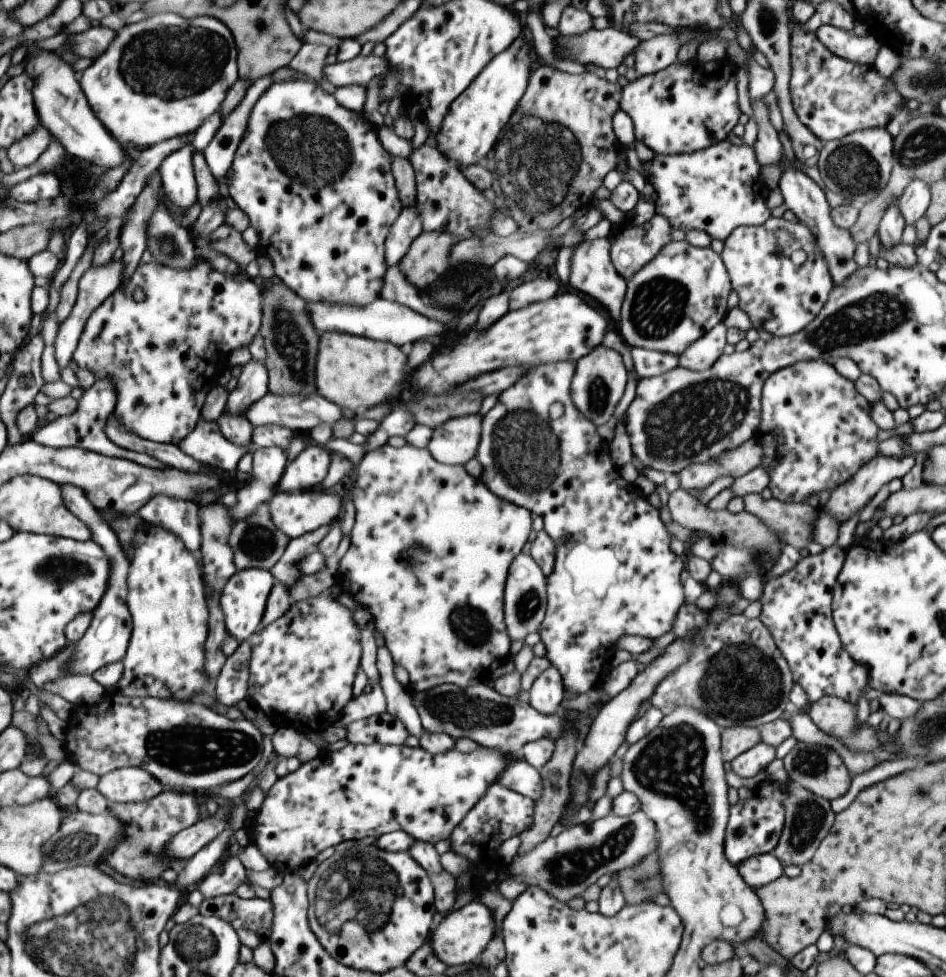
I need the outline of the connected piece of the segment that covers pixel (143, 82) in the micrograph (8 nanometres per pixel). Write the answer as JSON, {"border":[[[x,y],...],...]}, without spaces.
{"border":[[[159,13],[151,15],[139,22],[135,22],[134,20],[126,21],[125,25],[116,31],[111,46],[99,58],[92,61],[87,67],[87,70],[83,72],[85,74],[83,74],[80,83],[83,86],[83,90],[85,90],[85,96],[89,98],[91,108],[97,114],[97,118],[103,120],[105,128],[123,146],[134,144],[138,149],[155,146],[160,142],[171,140],[173,137],[182,137],[189,133],[196,133],[209,117],[212,117],[217,111],[222,110],[222,106],[228,97],[229,89],[233,88],[241,77],[238,66],[238,44],[236,43],[232,30],[221,19],[215,18],[214,16],[205,15],[188,19],[177,13]]]}

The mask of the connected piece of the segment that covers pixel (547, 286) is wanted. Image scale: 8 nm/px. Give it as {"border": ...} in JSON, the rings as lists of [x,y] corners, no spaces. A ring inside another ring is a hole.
{"border":[[[535,277],[517,284],[515,288],[509,290],[511,302],[509,310],[524,309],[541,301],[549,301],[559,294],[559,290],[561,286],[555,278]]]}

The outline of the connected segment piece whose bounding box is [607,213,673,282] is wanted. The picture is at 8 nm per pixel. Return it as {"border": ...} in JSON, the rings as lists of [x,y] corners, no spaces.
{"border":[[[657,213],[649,221],[638,225],[627,222],[608,225],[607,239],[611,243],[612,265],[621,275],[621,278],[627,282],[643,266],[647,265],[671,241],[669,234],[671,234],[672,229],[673,227],[668,223],[668,220]]]}

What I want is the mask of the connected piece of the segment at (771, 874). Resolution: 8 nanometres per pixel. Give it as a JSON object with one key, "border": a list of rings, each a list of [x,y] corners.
{"border":[[[770,852],[747,857],[736,864],[737,872],[750,888],[765,886],[783,874],[781,863]]]}

